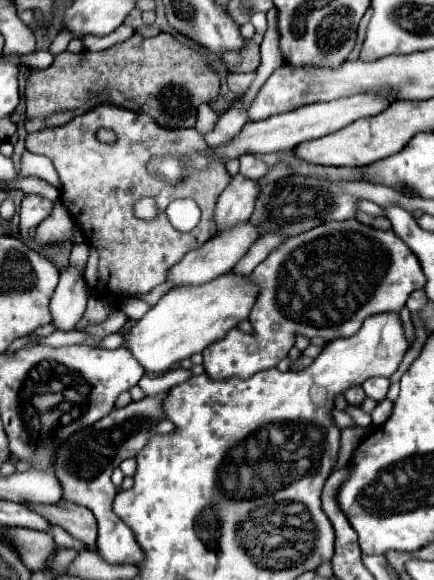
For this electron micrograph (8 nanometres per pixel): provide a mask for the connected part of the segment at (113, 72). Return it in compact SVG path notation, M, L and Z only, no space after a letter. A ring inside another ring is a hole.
M161 32L153 38L133 34L129 40L101 52L63 52L49 68L49 76L53 78L51 82L37 84L35 96L27 96L27 132L67 124L73 116L81 116L99 104L147 112L161 128L195 128L197 108L211 104L219 96L221 84L209 60L169 32ZM53 114L55 118L49 118Z

